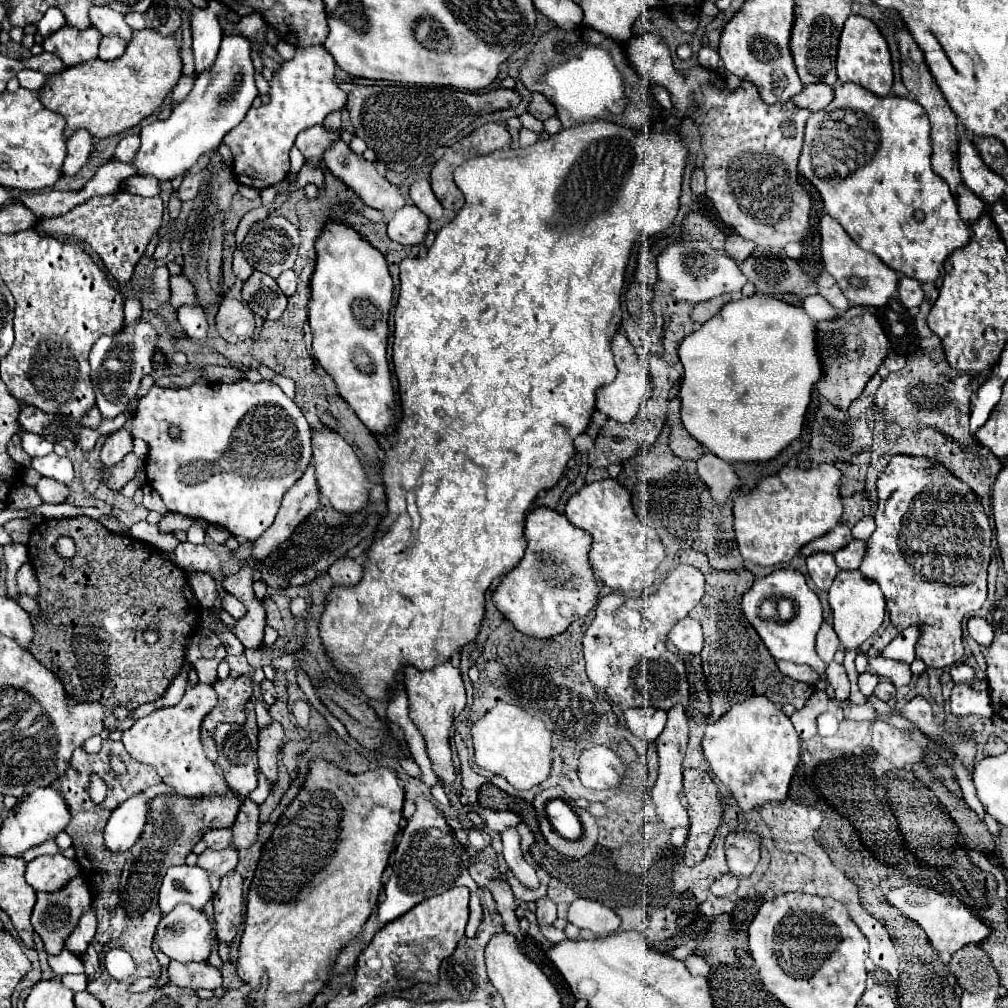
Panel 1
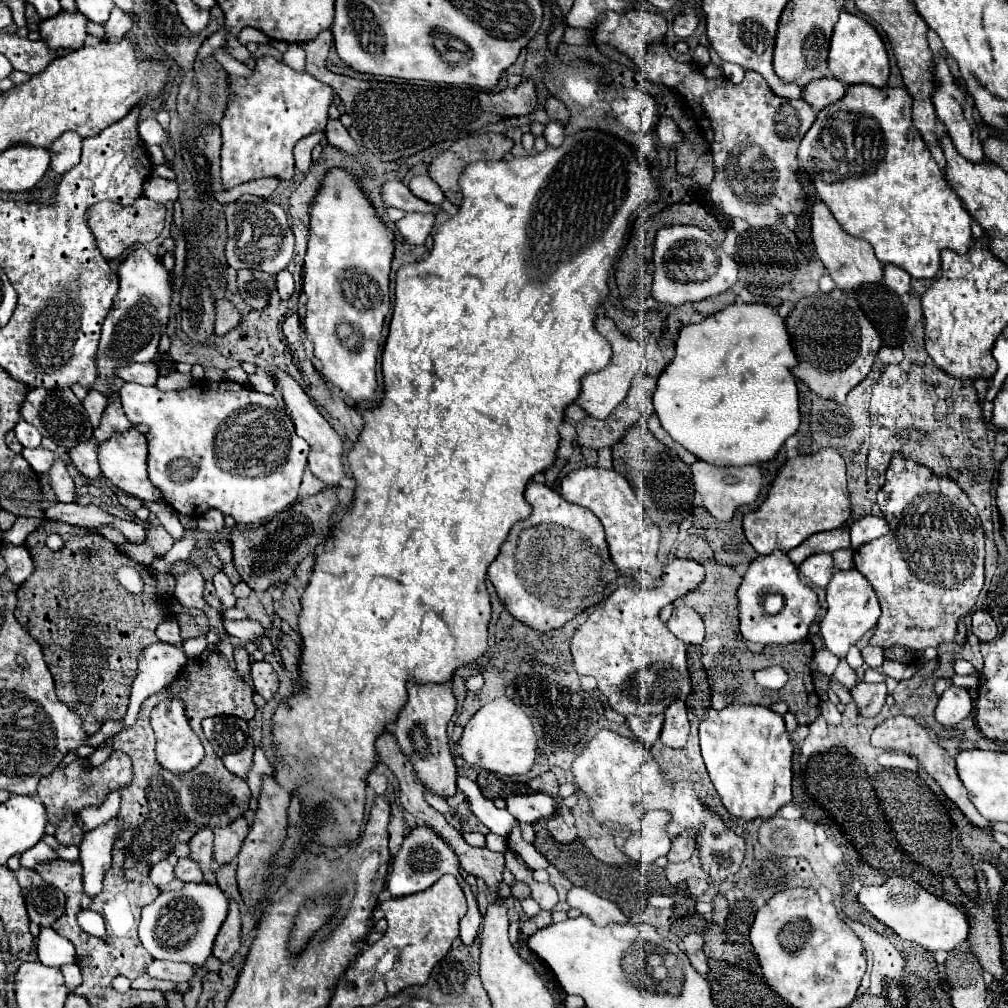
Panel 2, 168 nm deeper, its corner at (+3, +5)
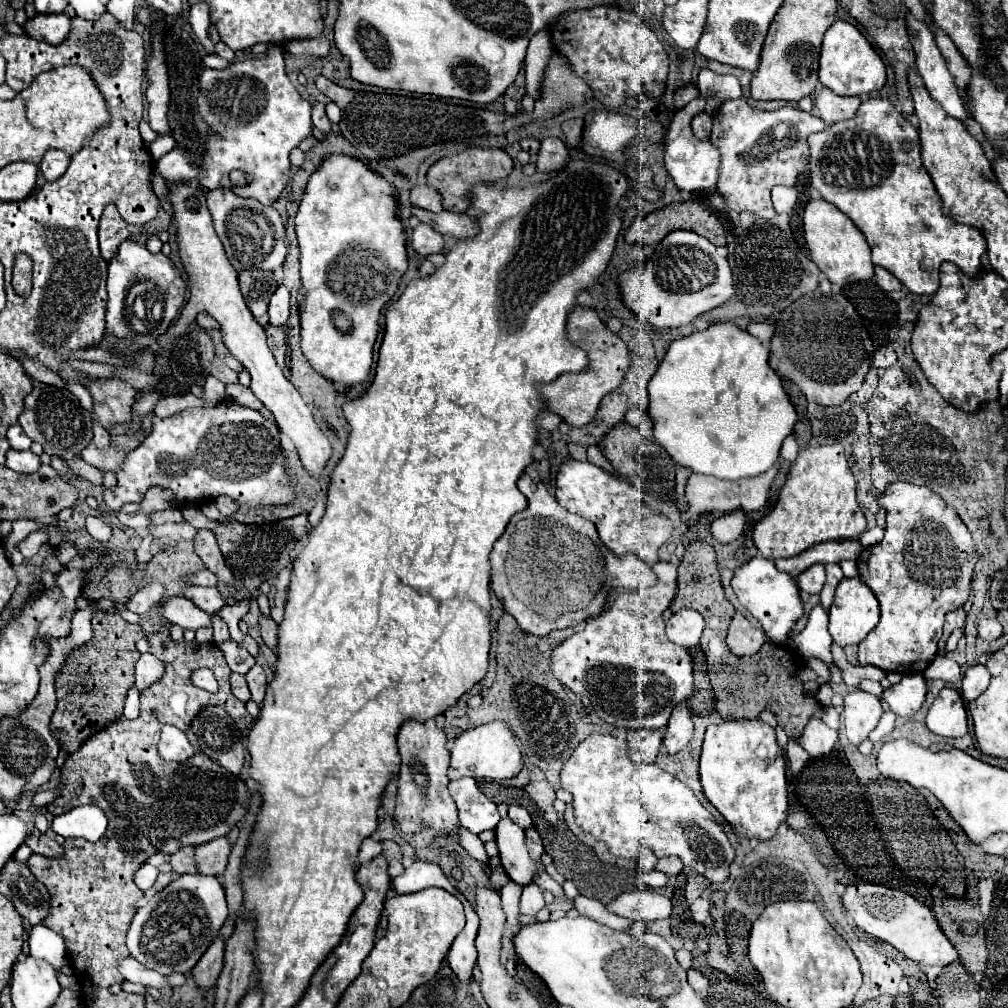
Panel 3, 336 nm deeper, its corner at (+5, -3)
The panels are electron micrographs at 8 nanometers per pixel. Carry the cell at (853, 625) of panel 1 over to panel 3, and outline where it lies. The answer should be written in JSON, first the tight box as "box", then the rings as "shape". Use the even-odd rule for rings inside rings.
{"box":[829,578,879,648],"shape":[[[843,578],[835,590],[835,600],[829,608],[829,634],[841,648],[859,644],[879,622],[879,602],[859,578]]]}

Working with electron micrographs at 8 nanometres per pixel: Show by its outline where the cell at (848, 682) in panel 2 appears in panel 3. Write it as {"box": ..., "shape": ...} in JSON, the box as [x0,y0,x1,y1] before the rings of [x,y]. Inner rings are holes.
{"box":[805,658,831,682],"shape":[[[807,658],[805,664],[819,676],[819,680],[823,680],[823,682],[829,682],[829,680],[831,680],[831,672],[829,672],[829,668],[827,668],[821,660],[817,660],[817,658]]]}

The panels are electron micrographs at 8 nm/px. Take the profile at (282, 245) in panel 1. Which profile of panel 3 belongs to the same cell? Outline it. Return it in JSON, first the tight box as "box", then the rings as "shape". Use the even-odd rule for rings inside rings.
{"box":[207,188,285,272],"shape":[[[229,188],[207,192],[207,208],[213,216],[213,226],[225,246],[225,254],[237,272],[257,268],[275,272],[285,260],[285,226],[281,214],[253,198],[241,198]]]}

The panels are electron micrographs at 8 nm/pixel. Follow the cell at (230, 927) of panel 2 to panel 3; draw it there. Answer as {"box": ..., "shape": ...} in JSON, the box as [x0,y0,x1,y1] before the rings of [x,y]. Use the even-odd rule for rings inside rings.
{"box":[193,936,225,990],"shape":[[[217,936],[217,940],[213,940],[213,944],[207,948],[205,956],[201,956],[199,964],[195,964],[193,968],[193,978],[195,982],[207,990],[211,986],[215,986],[221,970],[223,970],[223,954],[225,954],[225,938]]]}

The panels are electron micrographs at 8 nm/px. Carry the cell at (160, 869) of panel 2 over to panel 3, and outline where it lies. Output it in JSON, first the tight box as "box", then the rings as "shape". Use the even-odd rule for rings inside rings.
{"box":[135,864,159,890],"shape":[[[143,864],[143,866],[137,870],[137,874],[135,874],[135,884],[137,884],[141,890],[149,890],[149,888],[155,884],[157,876],[159,876],[159,870],[157,870],[155,866]]]}

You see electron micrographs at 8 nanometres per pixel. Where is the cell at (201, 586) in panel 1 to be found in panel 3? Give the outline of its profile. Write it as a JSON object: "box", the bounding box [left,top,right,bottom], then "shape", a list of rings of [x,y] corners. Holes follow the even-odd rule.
{"box":[213,614,229,642],"shape":[[[213,614],[213,642],[229,640],[229,630],[225,628],[225,622],[219,618],[219,614]]]}

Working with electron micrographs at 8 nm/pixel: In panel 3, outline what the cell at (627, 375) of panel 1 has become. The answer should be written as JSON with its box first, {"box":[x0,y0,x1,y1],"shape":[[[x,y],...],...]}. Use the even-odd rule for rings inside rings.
{"box":[539,306,631,426],"shape":[[[575,306],[575,310],[569,314],[567,338],[575,346],[579,346],[587,352],[589,368],[585,372],[579,372],[579,374],[563,374],[555,382],[543,384],[539,388],[539,392],[547,400],[547,410],[559,414],[571,426],[585,426],[585,424],[595,420],[597,408],[599,408],[601,400],[605,398],[605,394],[615,392],[619,388],[621,380],[625,378],[625,374],[629,372],[631,350],[617,334],[613,334],[601,322],[601,318],[597,316],[595,310],[587,310],[581,306]]]}

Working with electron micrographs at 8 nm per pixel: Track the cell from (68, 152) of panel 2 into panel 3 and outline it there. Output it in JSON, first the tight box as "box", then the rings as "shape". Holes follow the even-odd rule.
{"box":[39,150,71,182],"shape":[[[49,150],[43,156],[39,168],[41,168],[43,176],[49,182],[53,182],[53,180],[57,180],[57,178],[61,178],[65,174],[65,170],[69,168],[69,164],[71,164],[71,156],[67,152],[63,152],[63,150]]]}

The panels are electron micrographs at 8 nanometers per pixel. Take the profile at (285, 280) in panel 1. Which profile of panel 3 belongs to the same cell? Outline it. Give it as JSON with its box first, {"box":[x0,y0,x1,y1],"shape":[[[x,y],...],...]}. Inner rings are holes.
{"box":[269,286,289,326],"shape":[[[279,286],[269,302],[269,324],[279,326],[285,324],[289,318],[289,290],[287,286]]]}

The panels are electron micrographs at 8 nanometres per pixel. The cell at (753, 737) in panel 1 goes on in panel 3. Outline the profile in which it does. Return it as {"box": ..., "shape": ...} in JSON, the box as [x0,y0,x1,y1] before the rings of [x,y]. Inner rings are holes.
{"box":[701,718,789,840],"shape":[[[759,718],[753,720],[733,720],[721,722],[717,726],[707,726],[703,752],[701,752],[701,786],[707,800],[723,814],[723,818],[733,826],[733,832],[739,838],[759,838],[767,840],[775,836],[779,824],[787,818],[789,798],[787,798],[787,778],[785,778],[785,752],[779,748],[775,738],[775,728],[765,724]]]}

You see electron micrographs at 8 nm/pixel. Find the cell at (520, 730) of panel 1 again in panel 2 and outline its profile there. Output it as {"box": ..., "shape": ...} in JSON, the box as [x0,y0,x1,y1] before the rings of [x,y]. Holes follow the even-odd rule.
{"box":[455,698,537,776],"shape":[[[499,698],[473,714],[473,718],[463,728],[455,754],[461,756],[469,766],[507,776],[519,776],[527,774],[537,758],[537,738],[527,714],[511,700]]]}

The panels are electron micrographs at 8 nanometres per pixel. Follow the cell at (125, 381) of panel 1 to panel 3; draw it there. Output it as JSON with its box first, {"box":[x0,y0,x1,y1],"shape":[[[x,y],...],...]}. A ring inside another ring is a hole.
{"box":[107,240,185,348],"shape":[[[131,240],[123,242],[119,246],[119,254],[109,262],[109,274],[107,274],[107,334],[117,336],[119,340],[127,340],[133,348],[155,348],[159,336],[163,336],[173,322],[173,318],[179,314],[179,308],[185,300],[185,282],[175,268],[175,264],[165,258],[161,252],[151,254],[145,246],[139,246]]]}

